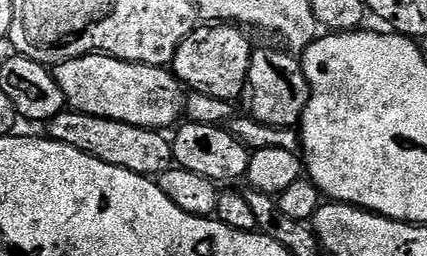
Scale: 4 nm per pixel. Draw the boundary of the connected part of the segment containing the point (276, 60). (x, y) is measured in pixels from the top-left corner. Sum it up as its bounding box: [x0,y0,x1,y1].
[244,47,310,129]

